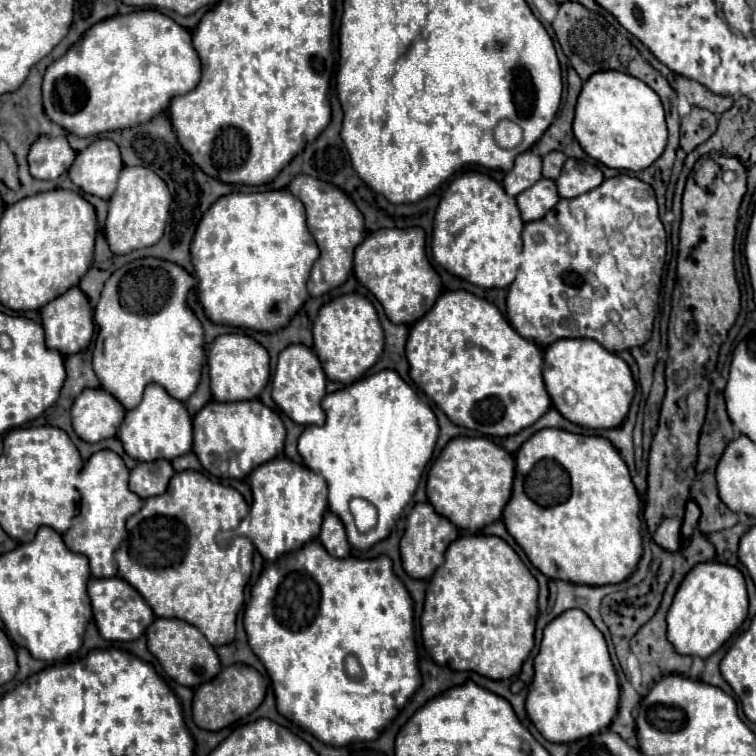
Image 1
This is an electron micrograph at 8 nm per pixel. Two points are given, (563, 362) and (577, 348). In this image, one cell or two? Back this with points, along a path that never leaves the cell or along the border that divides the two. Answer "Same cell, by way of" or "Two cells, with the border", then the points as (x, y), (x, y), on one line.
Same cell, by way of (570, 356)

